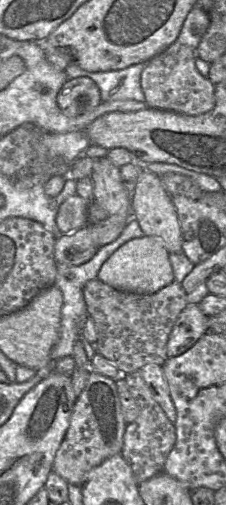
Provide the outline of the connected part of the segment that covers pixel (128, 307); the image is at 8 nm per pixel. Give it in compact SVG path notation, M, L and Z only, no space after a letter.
M96 278L85 284L83 297L97 329L96 353L114 364L121 374L138 371L152 362L163 365L171 330L188 303L187 293L176 281L153 294L137 294L120 291Z

